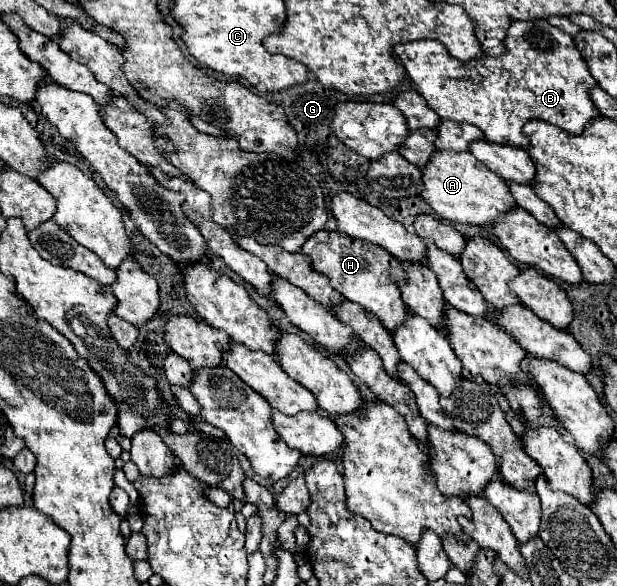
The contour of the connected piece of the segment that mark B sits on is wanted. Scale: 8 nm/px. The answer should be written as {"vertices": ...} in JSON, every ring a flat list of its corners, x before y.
{"vertices":[[515,21,509,27,507,39,505,39,507,53,501,57,489,57,483,55,479,59,473,59,469,63,457,61,443,43,423,39,413,43,399,43,395,45,395,53,399,55,403,67,407,69,407,75,413,83,417,83,419,93,425,97,431,109,443,119,459,121,459,123,471,123,477,125,487,141,509,145,517,149,529,147,529,137,523,133,523,125,533,119,547,121,567,133,581,135,585,125,597,117,601,117,597,105,589,97,589,91,597,81,591,77,589,67,577,49,573,37,561,33,561,29,549,25,547,21]]}

